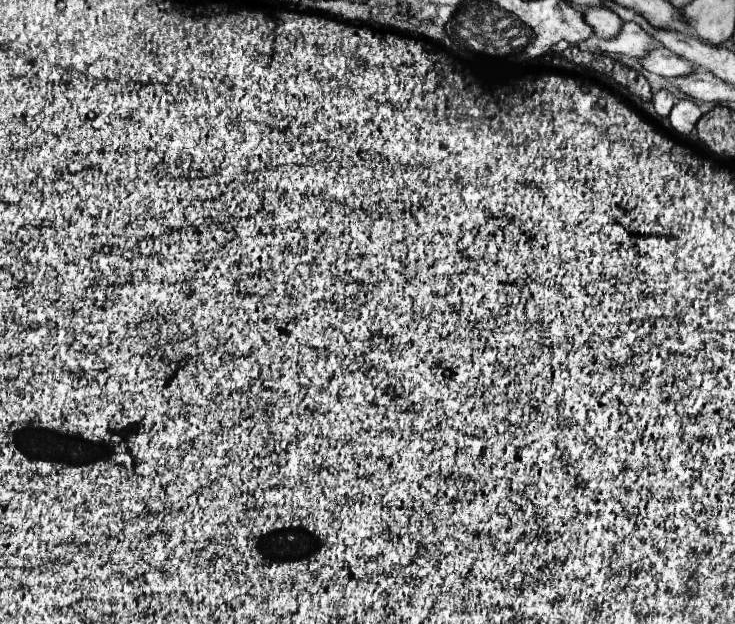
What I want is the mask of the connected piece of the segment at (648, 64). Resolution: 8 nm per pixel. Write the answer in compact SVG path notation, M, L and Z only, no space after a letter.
M656 45L656 49L640 57L640 65L646 71L662 77L682 77L684 73L692 73L692 65L688 65L688 61L676 57L674 53L668 53L668 49L662 45Z

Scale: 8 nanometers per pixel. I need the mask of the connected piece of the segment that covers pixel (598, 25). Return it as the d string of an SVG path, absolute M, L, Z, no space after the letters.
M588 7L582 15L584 15L584 21L592 27L594 35L600 39L614 37L620 31L622 21L612 11L608 11L604 7Z

